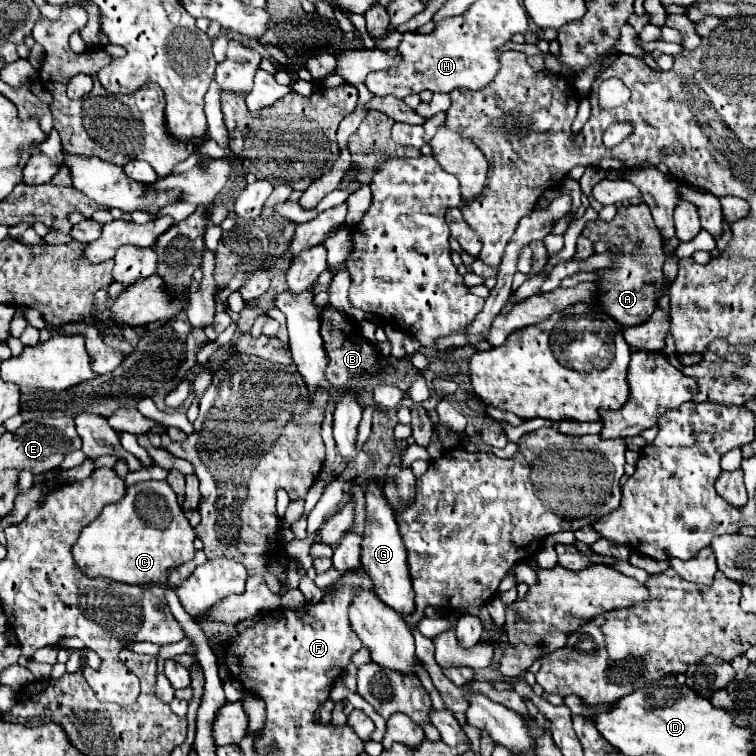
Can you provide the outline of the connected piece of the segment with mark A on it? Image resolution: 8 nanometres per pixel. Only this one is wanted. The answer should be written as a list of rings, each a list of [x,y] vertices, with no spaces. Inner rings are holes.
[[[645,202],[621,206],[617,210],[617,216],[611,222],[593,220],[587,222],[583,228],[583,234],[595,242],[605,236],[607,242],[613,244],[613,250],[623,250],[611,268],[605,268],[599,272],[601,282],[601,306],[611,314],[621,326],[635,326],[645,322],[653,308],[657,306],[657,298],[661,296],[661,284],[663,284],[663,237],[655,225],[649,208]]]

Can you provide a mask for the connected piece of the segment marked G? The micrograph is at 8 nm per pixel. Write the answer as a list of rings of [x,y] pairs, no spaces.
[[[375,486],[367,488],[367,526],[365,526],[365,534],[361,542],[361,564],[365,572],[373,578],[377,596],[387,606],[391,606],[399,614],[413,612],[413,590],[409,582],[405,544],[401,540],[393,510],[389,508],[381,488],[375,488]]]

